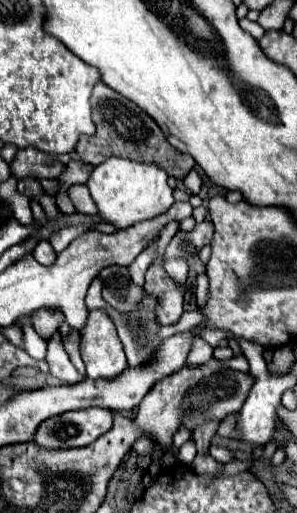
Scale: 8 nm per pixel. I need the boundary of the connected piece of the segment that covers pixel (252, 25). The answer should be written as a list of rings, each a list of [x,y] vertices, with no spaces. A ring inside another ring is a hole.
[[[242,18],[242,20],[240,20],[240,26],[242,26],[248,34],[252,34],[256,40],[260,40],[260,38],[264,36],[264,28],[262,28],[258,22],[250,22],[248,18]]]

